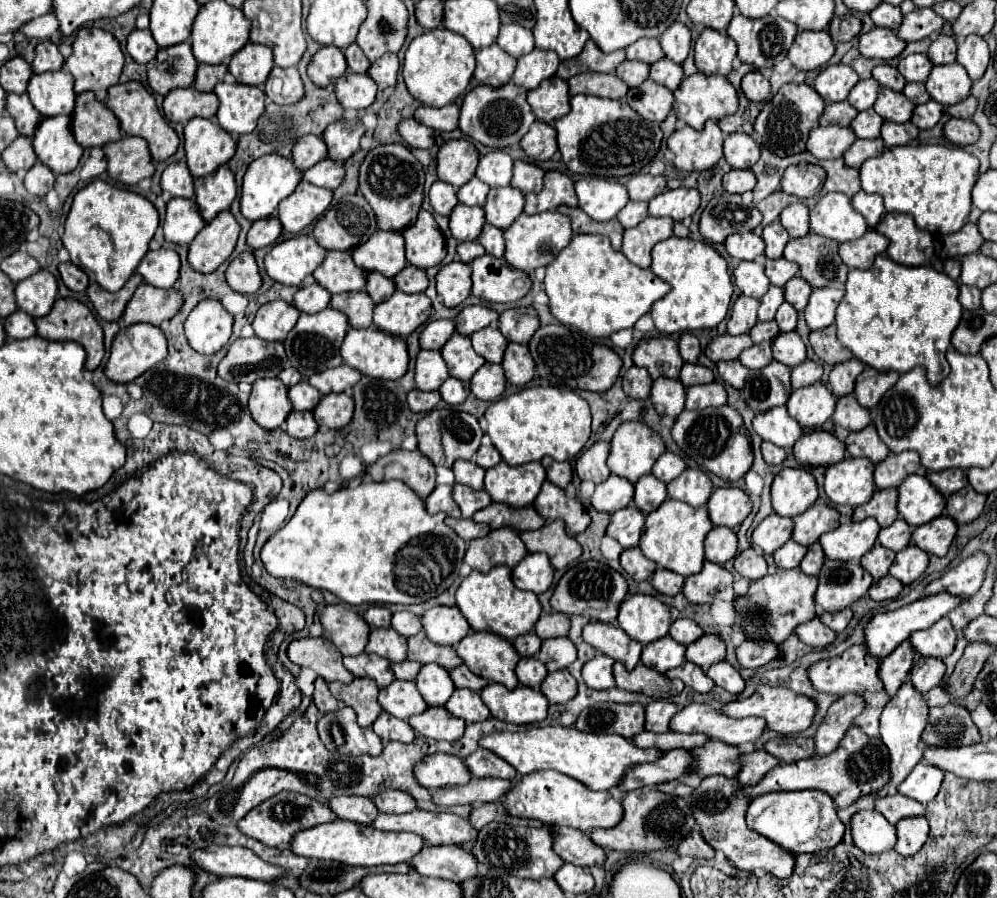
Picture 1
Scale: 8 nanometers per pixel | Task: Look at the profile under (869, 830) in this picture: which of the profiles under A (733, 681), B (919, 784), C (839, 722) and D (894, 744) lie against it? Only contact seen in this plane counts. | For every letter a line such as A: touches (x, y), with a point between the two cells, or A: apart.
A: apart
B: apart
C: apart
D: apart

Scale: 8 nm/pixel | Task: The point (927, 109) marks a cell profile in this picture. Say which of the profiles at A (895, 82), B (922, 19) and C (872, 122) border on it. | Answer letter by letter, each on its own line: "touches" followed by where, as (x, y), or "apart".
A: apart
B: apart
C: apart

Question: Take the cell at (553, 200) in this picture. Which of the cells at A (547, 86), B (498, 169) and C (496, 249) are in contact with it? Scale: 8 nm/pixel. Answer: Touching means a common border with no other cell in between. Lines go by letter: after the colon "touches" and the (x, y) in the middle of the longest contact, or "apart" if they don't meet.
A: apart
B: apart
C: apart

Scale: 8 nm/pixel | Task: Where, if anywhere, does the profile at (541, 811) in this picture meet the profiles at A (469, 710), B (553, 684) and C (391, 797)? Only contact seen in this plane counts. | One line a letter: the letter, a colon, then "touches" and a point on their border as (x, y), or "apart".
A: apart
B: apart
C: apart

